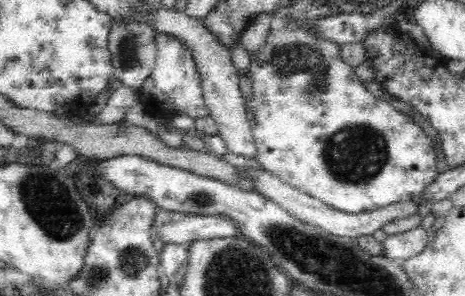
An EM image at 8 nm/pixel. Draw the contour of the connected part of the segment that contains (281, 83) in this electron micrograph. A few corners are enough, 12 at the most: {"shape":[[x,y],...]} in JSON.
{"shape":[[343,44],[250,53],[258,164],[346,213],[408,201],[436,145]]}

